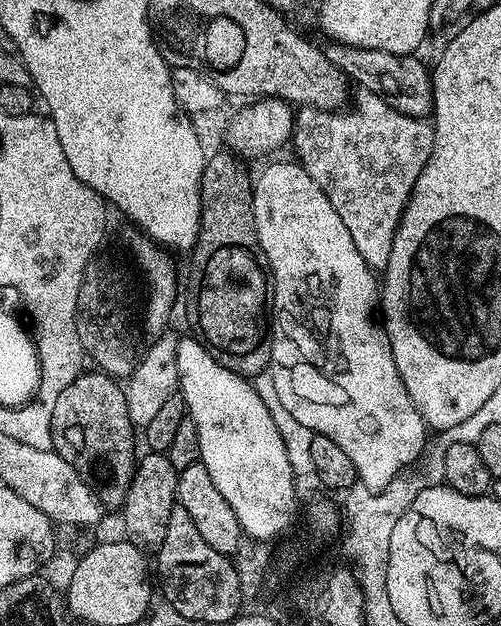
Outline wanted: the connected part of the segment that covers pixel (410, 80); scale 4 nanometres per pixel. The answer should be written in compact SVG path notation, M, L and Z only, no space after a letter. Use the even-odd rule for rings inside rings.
M333 40L323 45L325 56L343 71L347 79L358 82L361 89L376 94L384 99L385 103L398 112L413 118L427 119L433 113L434 84L428 66L413 54L394 54L380 49L364 49L355 46L346 46L343 42Z

